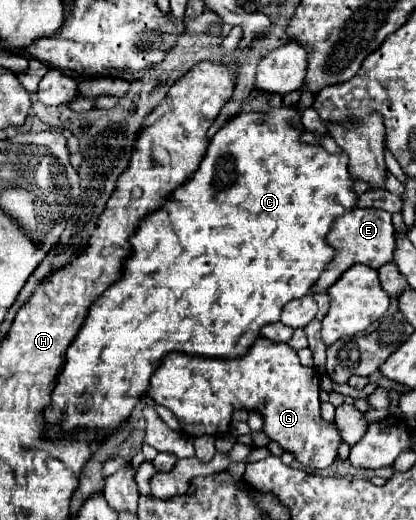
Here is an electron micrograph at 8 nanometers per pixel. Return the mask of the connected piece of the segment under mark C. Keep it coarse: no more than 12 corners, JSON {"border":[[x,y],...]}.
{"border":[[295,106],[239,112],[131,236],[49,424],[243,356],[357,204]]}

